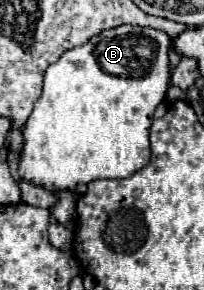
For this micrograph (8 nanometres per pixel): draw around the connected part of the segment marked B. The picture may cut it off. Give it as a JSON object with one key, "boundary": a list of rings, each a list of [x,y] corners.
{"boundary":[[[120,25],[94,35],[88,43],[66,51],[46,69],[44,89],[34,103],[34,111],[24,123],[24,149],[18,161],[22,181],[44,187],[46,191],[74,191],[78,183],[96,179],[124,179],[150,161],[150,125],[158,103],[170,85],[168,51],[172,39],[158,29]]]}

